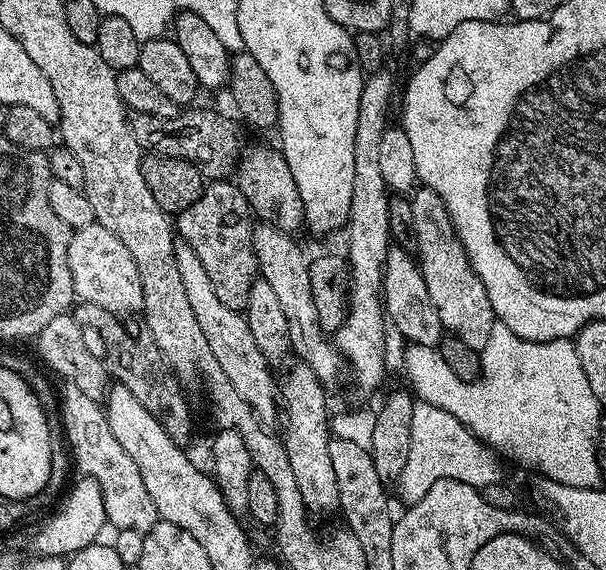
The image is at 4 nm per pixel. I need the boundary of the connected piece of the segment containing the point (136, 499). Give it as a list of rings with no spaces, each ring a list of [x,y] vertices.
[[[68,383],[63,387],[65,389],[62,389],[60,397],[60,414],[64,420],[64,439],[68,443],[70,457],[75,468],[77,465],[83,476],[92,477],[98,483],[108,516],[107,524],[111,528],[113,525],[113,530],[116,531],[133,529],[139,533],[147,533],[160,520],[160,513],[156,510],[154,499],[150,497],[150,491],[146,491],[146,483],[142,481],[142,471],[138,471],[138,463],[134,463],[134,459],[130,457],[126,447],[122,447],[122,443],[118,443],[118,439],[110,431],[108,414],[102,408],[101,402],[91,401],[89,396],[81,392],[76,385]]]

